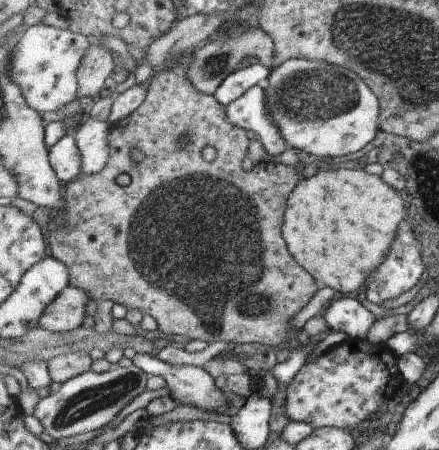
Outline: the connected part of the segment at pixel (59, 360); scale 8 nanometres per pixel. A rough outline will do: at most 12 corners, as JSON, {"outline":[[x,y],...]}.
{"outline":[[88,351],[50,358],[48,370],[65,383],[92,370]]}

